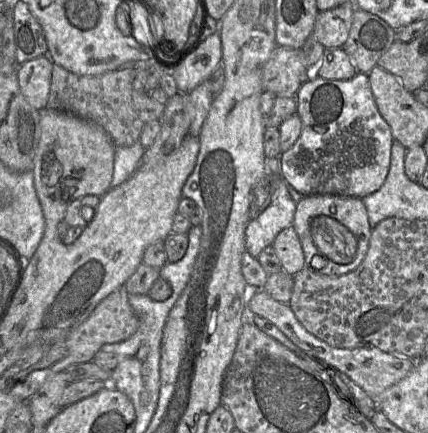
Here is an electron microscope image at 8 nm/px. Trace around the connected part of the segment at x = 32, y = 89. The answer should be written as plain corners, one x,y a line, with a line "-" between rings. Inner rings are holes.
40,56
17,66
20,91
37,111
46,108
52,76
53,62
49,56

